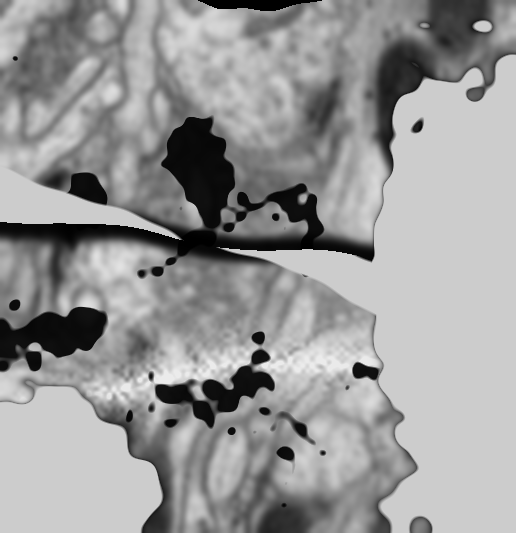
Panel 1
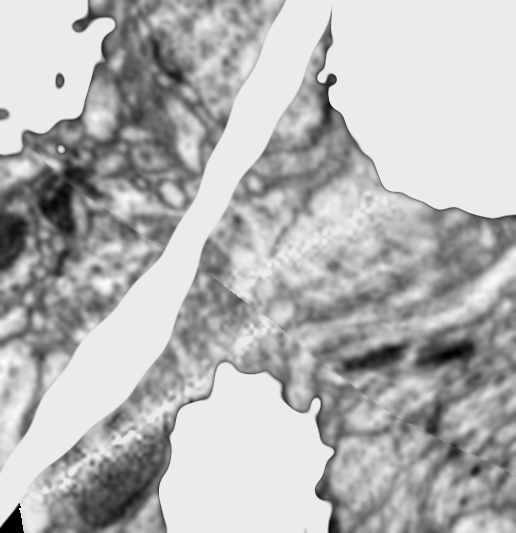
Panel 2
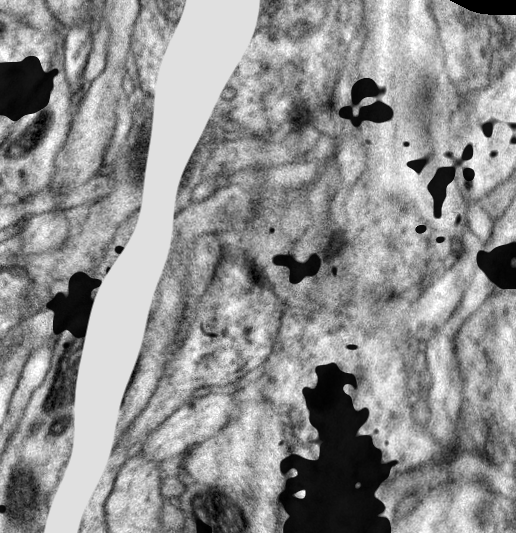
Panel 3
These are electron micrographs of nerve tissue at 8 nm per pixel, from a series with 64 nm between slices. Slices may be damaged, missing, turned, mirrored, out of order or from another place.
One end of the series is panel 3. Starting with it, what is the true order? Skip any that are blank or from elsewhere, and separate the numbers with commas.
3, 1, 2

